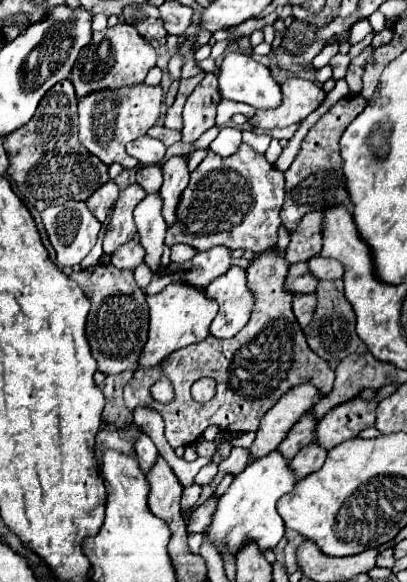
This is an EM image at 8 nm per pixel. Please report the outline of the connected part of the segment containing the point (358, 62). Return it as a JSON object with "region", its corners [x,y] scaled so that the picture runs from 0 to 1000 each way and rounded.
{"region":[[[907,77],[907,81],[882,95],[882,98],[872,98],[872,101],[862,105],[862,112],[857,112],[857,119],[853,119],[853,143],[857,143],[862,160],[872,160],[872,163],[887,156],[892,112],[907,108],[907,105],[916,105],[916,101],[912,101],[912,88],[916,88],[916,81]]]}

